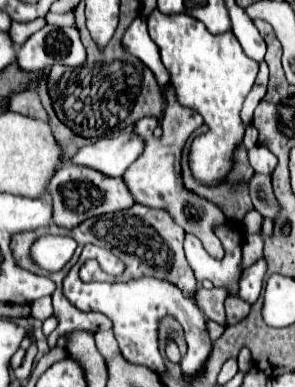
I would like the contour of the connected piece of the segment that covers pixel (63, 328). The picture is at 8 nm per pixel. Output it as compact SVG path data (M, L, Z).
M75 259L69 261L69 265L65 269L61 269L59 273L53 275L53 281L57 285L55 293L53 293L53 309L55 309L55 317L59 319L59 325L57 329L49 335L49 347L55 347L57 339L65 333L71 333L71 331L77 331L77 329L89 329L89 331L97 331L101 327L105 329L111 329L113 323L103 315L103 313L85 313L85 311L79 311L75 305L69 303L69 299L63 295L63 287L61 287L61 281L67 273L67 269L75 263Z

